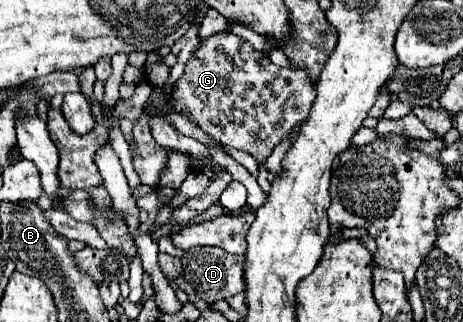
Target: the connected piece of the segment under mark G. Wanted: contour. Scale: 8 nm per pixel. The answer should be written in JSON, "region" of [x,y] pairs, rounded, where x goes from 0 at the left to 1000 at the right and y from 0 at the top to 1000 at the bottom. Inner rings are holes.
{"region":[[[469,102],[456,109],[443,134],[430,134],[421,183],[404,196],[400,227],[378,258],[378,289],[369,295],[378,345],[391,345],[473,444],[529,469],[546,481],[555,500],[577,494],[590,457],[624,419],[629,394],[663,370],[676,314],[680,270],[672,270],[672,252],[663,245],[659,220],[598,208],[572,165],[546,152],[546,140],[538,140],[503,102]]]}

